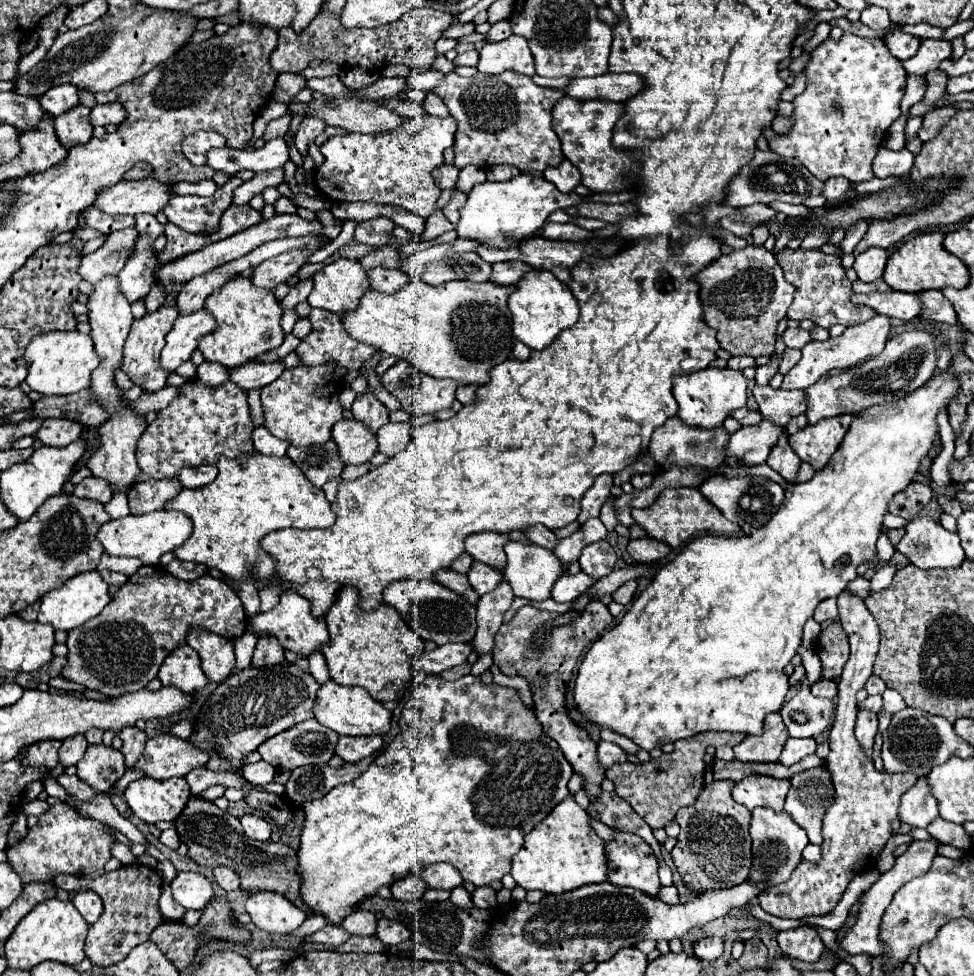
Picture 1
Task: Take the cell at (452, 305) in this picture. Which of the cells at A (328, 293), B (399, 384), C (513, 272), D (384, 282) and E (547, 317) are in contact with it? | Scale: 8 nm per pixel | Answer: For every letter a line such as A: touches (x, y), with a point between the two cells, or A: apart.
A: touches (357, 304)
B: touches (427, 373)
C: touches (499, 284)
D: touches (392, 292)
E: touches (510, 313)

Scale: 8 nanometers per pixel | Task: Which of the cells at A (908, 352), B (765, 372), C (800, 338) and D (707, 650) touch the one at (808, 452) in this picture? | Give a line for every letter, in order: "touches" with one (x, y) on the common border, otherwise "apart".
A: touches (832, 416)
B: apart
C: apart
D: touches (839, 445)

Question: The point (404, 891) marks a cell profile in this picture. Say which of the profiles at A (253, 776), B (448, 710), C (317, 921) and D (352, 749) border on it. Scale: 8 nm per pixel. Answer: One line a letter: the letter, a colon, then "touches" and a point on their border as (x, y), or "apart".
A: apart
B: touches (405, 876)
C: apart
D: apart

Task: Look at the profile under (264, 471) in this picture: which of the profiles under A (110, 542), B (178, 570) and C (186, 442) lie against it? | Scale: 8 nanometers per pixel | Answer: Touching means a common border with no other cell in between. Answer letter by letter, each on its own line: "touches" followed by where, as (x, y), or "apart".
A: touches (191, 521)
B: touches (184, 560)
C: touches (234, 457)

